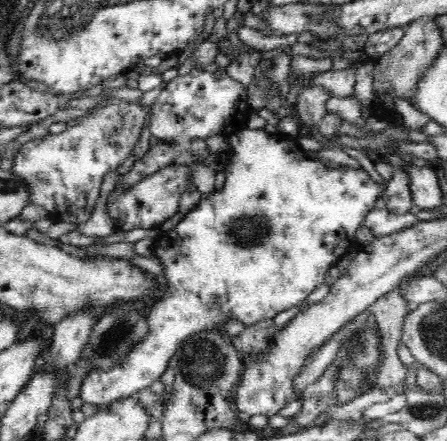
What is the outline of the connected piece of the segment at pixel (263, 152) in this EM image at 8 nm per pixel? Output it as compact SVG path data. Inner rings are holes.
M246 126L232 132L227 136L230 141L229 152L226 153L228 161L222 177L219 182L219 187L216 191L207 194L203 200L197 203L197 206L188 212L178 222L175 228L160 233L154 240L155 257L165 265L165 274L163 274L162 282L164 283L164 291L156 296L156 299L150 303L150 309L147 312L148 333L125 353L125 356L120 360L120 363L113 363L106 369L92 369L82 380L80 396L83 403L99 405L109 405L120 399L125 399L134 396L141 388L152 388L159 383L162 374L165 372L169 361L173 358L177 347L193 333L202 331L209 327L217 327L223 329L223 324L231 320L239 320L245 326L261 322L262 320L273 319L276 314L295 308L295 306L306 306L307 296L311 292L315 292L319 286L325 283L325 274L329 270L329 266L345 263L351 247L354 245L355 232L357 228L363 225L365 216L375 210L377 200L385 195L388 184L379 184L373 182L369 174L362 168L355 169L346 168L330 168L321 161L315 161L308 158L305 150L299 146L298 137L287 136L287 134L269 134L264 128L257 130L249 130Z

